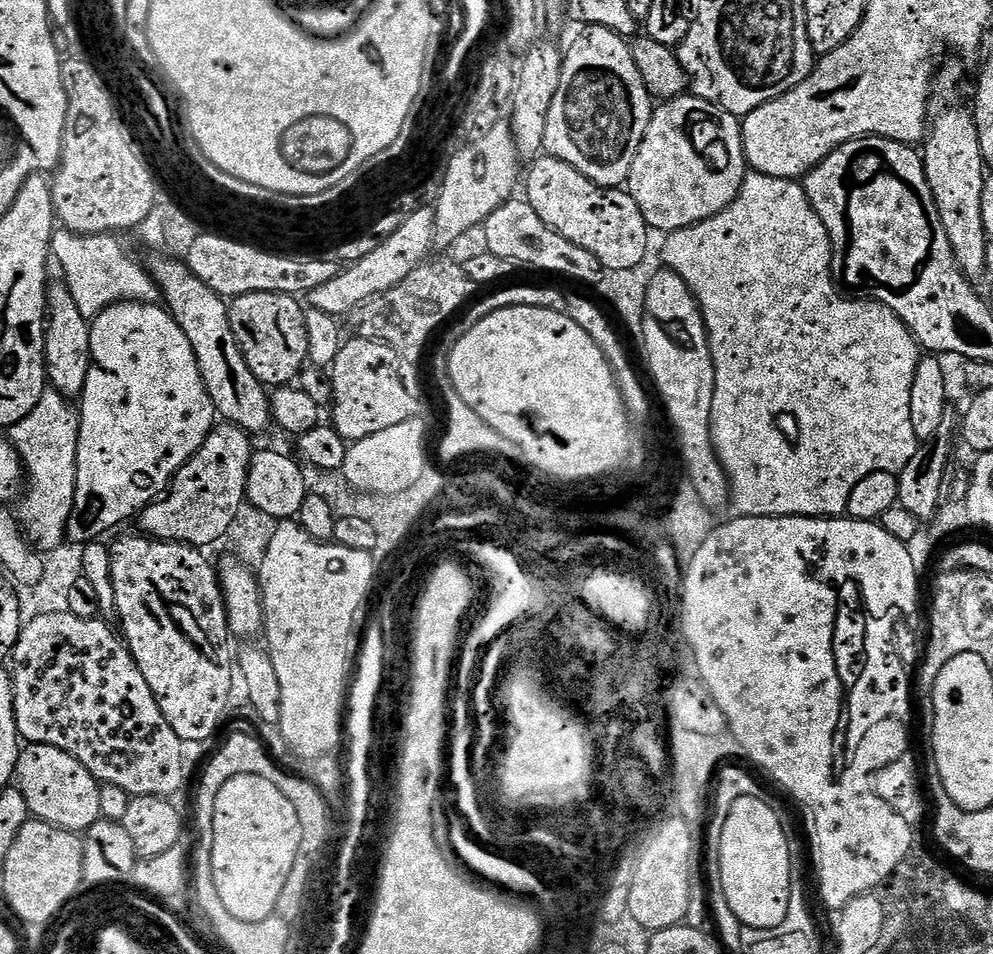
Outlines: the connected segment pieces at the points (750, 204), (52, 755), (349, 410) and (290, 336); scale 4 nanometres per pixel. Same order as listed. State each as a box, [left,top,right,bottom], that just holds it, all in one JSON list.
[[663,171,922,518],[14,744,101,834],[330,338,417,442],[230,292,309,386]]

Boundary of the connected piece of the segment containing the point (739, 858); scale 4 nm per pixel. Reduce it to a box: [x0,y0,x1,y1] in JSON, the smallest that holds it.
[721,796,792,930]

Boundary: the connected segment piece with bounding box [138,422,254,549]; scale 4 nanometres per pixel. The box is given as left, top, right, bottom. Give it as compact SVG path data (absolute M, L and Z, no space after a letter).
M227 422L217 423L203 446L176 471L168 491L139 513L139 531L145 536L152 537L153 540L173 540L179 544L190 544L198 549L203 549L204 544L212 544L215 540L223 541L235 516L246 504L248 471L252 465L254 451L252 441L253 437L238 426Z

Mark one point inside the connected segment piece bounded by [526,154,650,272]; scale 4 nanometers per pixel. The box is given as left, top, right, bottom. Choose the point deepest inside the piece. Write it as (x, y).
(606, 221)

